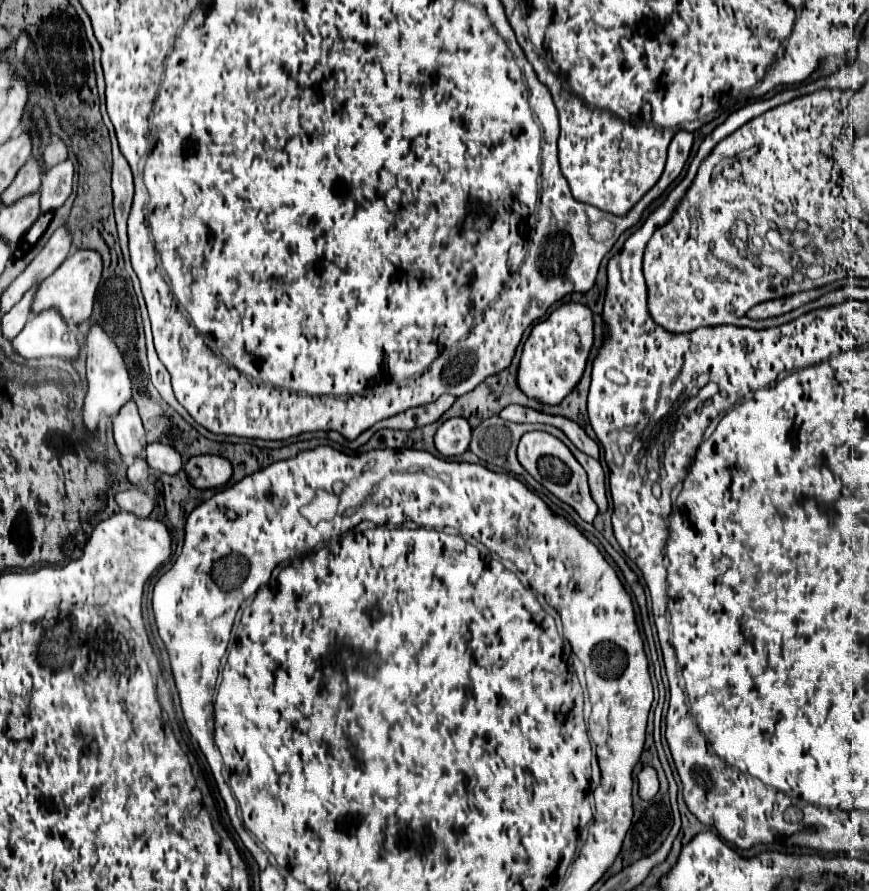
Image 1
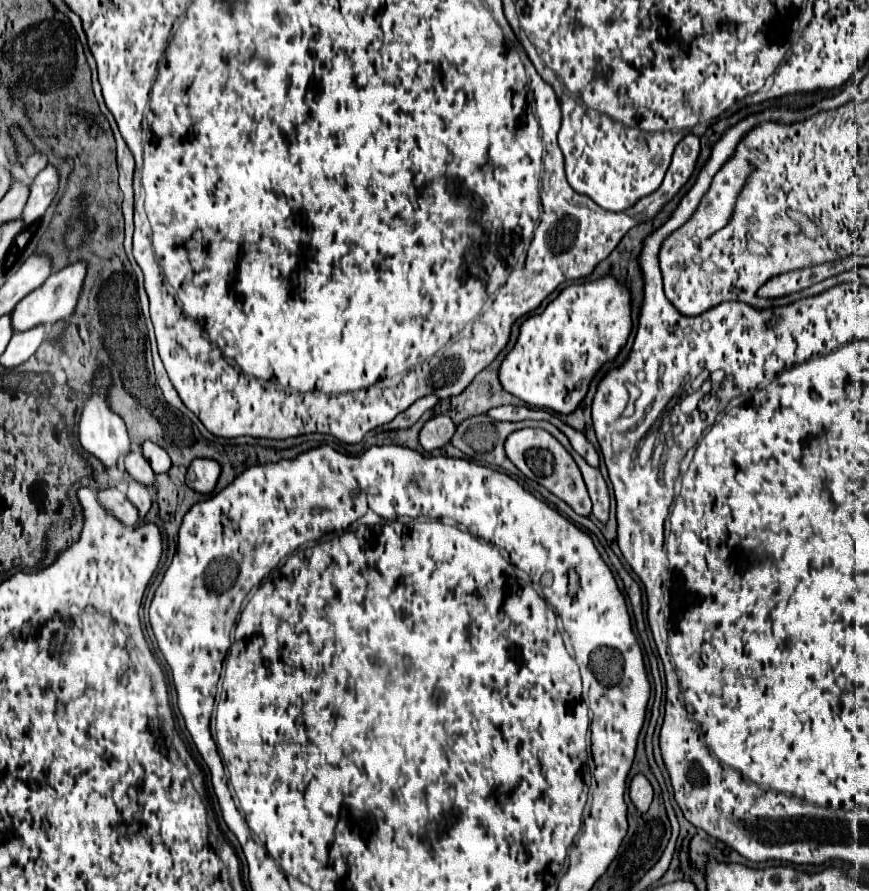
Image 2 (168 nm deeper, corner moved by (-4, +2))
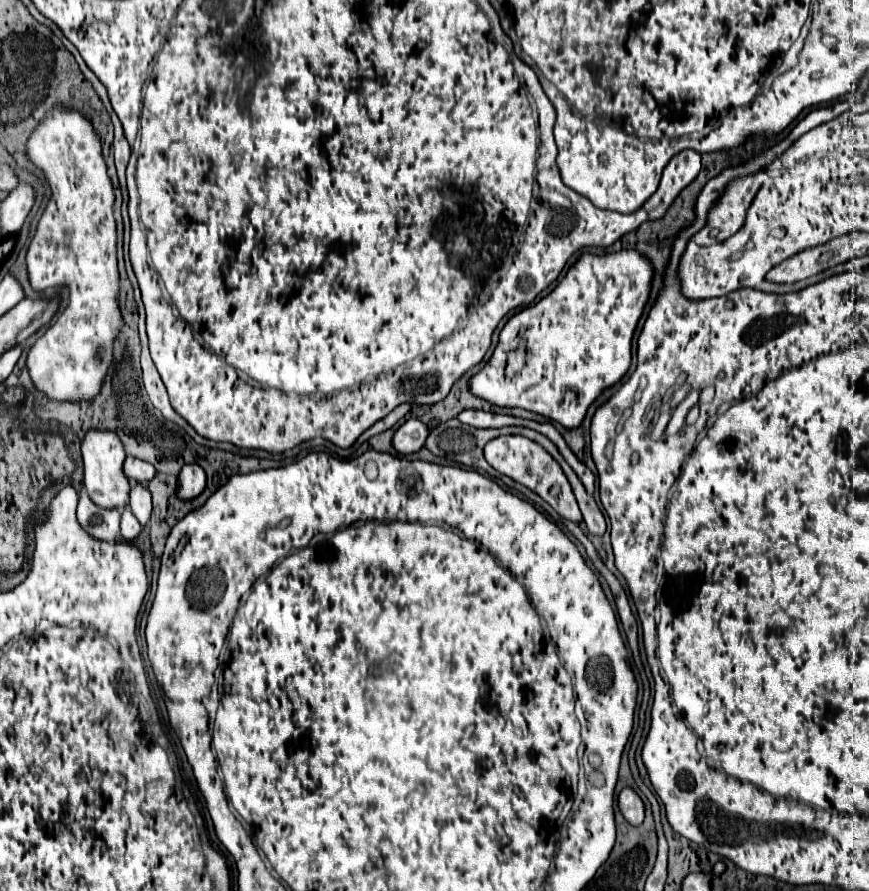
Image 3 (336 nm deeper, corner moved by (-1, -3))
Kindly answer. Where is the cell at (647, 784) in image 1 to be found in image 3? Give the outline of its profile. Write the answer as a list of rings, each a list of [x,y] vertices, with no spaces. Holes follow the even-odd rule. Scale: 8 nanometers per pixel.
[[[622,789],[618,795],[618,807],[630,825],[640,825],[644,821],[644,803],[632,789]]]

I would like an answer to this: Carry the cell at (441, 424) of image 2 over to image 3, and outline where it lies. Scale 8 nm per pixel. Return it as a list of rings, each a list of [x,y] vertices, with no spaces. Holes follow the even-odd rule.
[[[408,419],[394,433],[392,447],[400,455],[410,455],[410,453],[416,453],[416,451],[420,451],[424,447],[426,437],[428,437],[428,427],[418,419]]]

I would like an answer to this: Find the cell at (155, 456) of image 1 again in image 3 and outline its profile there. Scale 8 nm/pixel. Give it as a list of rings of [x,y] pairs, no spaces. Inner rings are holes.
[[[126,457],[122,471],[126,473],[128,481],[132,481],[132,483],[142,483],[142,485],[146,485],[146,483],[156,475],[156,471],[154,471],[154,467],[152,467],[150,463],[140,461],[140,459],[136,459],[136,457]]]

